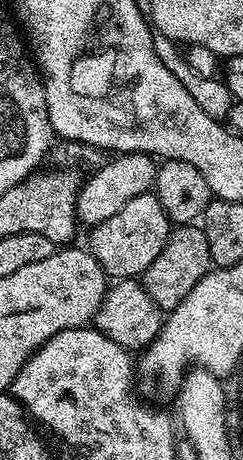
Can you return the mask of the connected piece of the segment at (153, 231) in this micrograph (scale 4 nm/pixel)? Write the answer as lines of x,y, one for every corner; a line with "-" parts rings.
147,193
132,197
132,201
128,201
128,205
120,209
120,213
115,213
113,217
108,217
108,221
100,221
100,225
89,228
88,250
111,280
132,279
142,276
148,265
152,265
152,261
160,257
171,230
172,224
164,213
164,205
160,205
157,195

